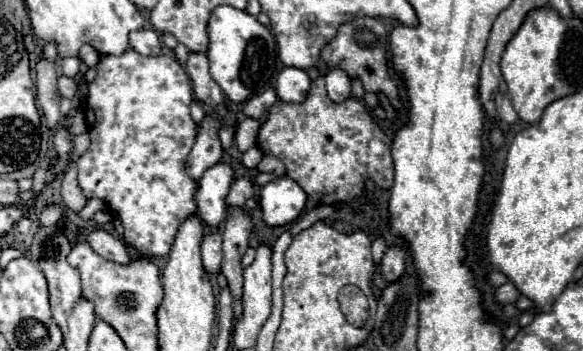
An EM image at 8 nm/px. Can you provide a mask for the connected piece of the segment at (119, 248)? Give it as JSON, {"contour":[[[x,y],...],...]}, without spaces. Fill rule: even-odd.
{"contour":[[[106,230],[90,232],[88,242],[92,244],[96,254],[100,254],[108,260],[114,260],[118,264],[128,264],[130,262],[130,256],[126,252],[126,244],[122,240],[118,240],[116,236],[112,236],[110,232],[106,232]]]}

